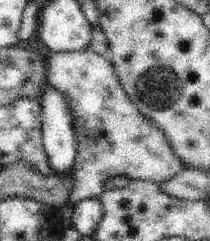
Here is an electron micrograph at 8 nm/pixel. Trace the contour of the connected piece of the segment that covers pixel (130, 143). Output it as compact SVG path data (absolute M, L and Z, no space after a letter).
M92 50L53 53L47 58L47 82L66 96L74 118L74 134L78 138L76 160L71 172L74 178L68 202L78 204L86 198L99 198L106 180L124 176L129 180L164 182L185 169L176 158L162 130L138 112L138 107L118 80L110 60Z

